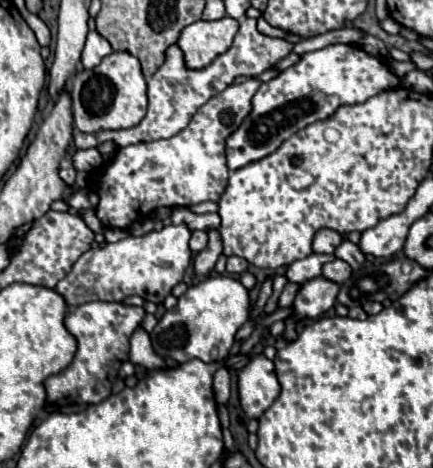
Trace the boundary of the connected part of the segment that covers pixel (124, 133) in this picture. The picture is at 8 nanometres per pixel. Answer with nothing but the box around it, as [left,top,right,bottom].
[96,18,292,147]

